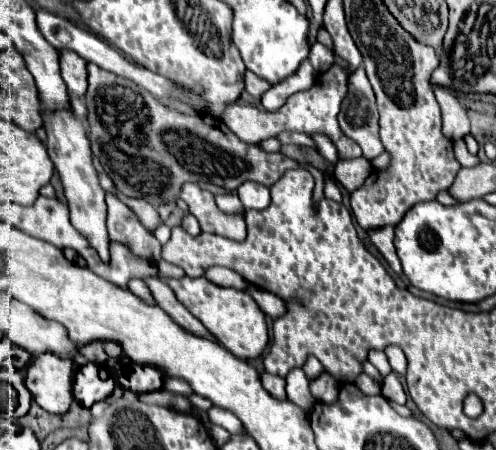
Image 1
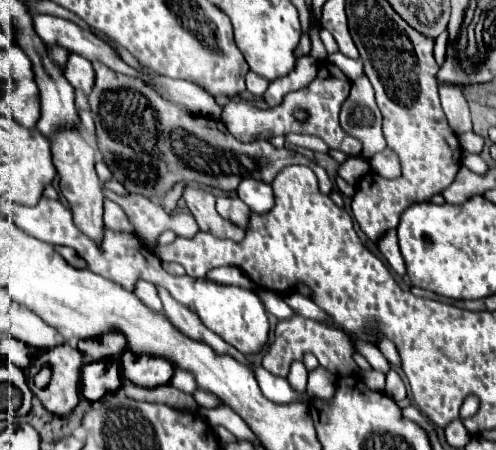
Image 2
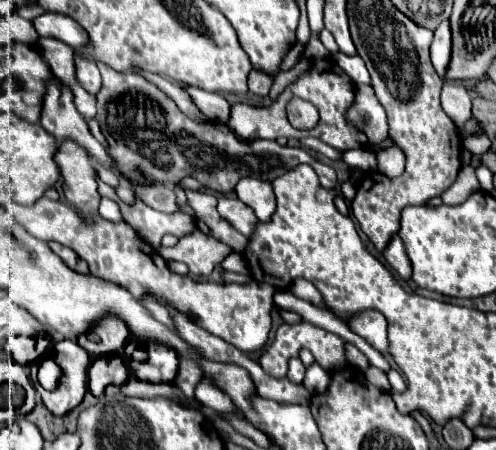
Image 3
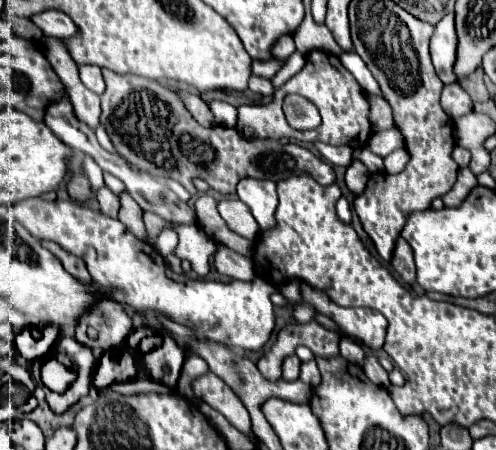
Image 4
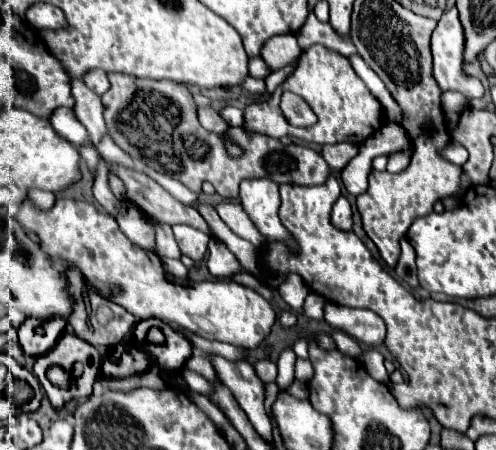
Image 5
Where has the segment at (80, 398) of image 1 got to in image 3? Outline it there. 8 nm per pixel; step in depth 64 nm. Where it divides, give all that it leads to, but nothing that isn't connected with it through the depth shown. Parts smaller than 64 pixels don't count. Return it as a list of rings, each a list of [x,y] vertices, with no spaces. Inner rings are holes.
[[[112,354],[112,356],[102,356],[96,358],[88,370],[88,390],[92,396],[100,396],[104,394],[106,386],[114,384],[114,386],[122,386],[128,380],[128,368],[124,368],[124,358],[120,354]]]

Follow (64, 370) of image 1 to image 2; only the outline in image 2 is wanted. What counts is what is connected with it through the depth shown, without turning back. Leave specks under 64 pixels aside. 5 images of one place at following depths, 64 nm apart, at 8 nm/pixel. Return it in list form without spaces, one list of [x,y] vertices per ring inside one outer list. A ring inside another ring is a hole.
[[[68,344],[60,348],[52,348],[38,356],[30,372],[30,388],[48,412],[56,416],[66,416],[80,402],[80,368],[82,366],[84,362],[80,352],[76,348],[70,348]],[[42,366],[50,368],[50,382],[48,386],[38,388],[32,384],[32,376],[40,372]]]

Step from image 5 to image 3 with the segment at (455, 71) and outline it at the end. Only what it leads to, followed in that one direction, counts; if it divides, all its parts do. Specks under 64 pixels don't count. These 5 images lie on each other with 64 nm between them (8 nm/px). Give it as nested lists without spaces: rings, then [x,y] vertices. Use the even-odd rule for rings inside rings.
[[[444,20],[444,24],[440,24],[440,28],[434,32],[434,42],[430,48],[432,64],[440,76],[444,76],[448,60],[450,60],[450,44],[452,44],[450,26],[448,26],[448,20]]]

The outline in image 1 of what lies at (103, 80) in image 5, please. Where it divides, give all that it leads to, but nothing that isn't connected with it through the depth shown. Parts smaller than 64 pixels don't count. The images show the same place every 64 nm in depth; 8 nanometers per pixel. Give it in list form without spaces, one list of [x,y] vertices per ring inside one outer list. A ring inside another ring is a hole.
[[[64,50],[60,68],[62,68],[62,78],[68,86],[68,90],[76,96],[84,96],[86,86],[88,86],[88,82],[86,82],[86,62],[76,52]]]

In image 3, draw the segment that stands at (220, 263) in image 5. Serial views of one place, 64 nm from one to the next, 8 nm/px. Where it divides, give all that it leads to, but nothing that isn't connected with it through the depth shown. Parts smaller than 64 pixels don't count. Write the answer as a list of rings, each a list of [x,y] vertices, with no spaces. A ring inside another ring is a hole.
[[[230,254],[230,256],[222,262],[222,268],[224,268],[224,270],[232,270],[232,272],[242,272],[242,274],[248,272],[244,258],[238,256],[238,254]]]

